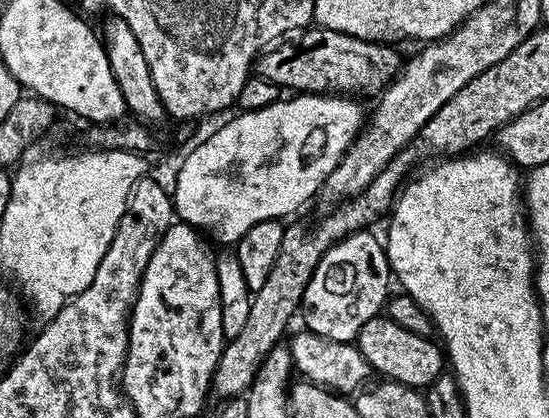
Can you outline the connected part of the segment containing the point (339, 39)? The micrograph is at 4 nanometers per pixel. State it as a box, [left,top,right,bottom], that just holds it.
[254,25,402,96]

